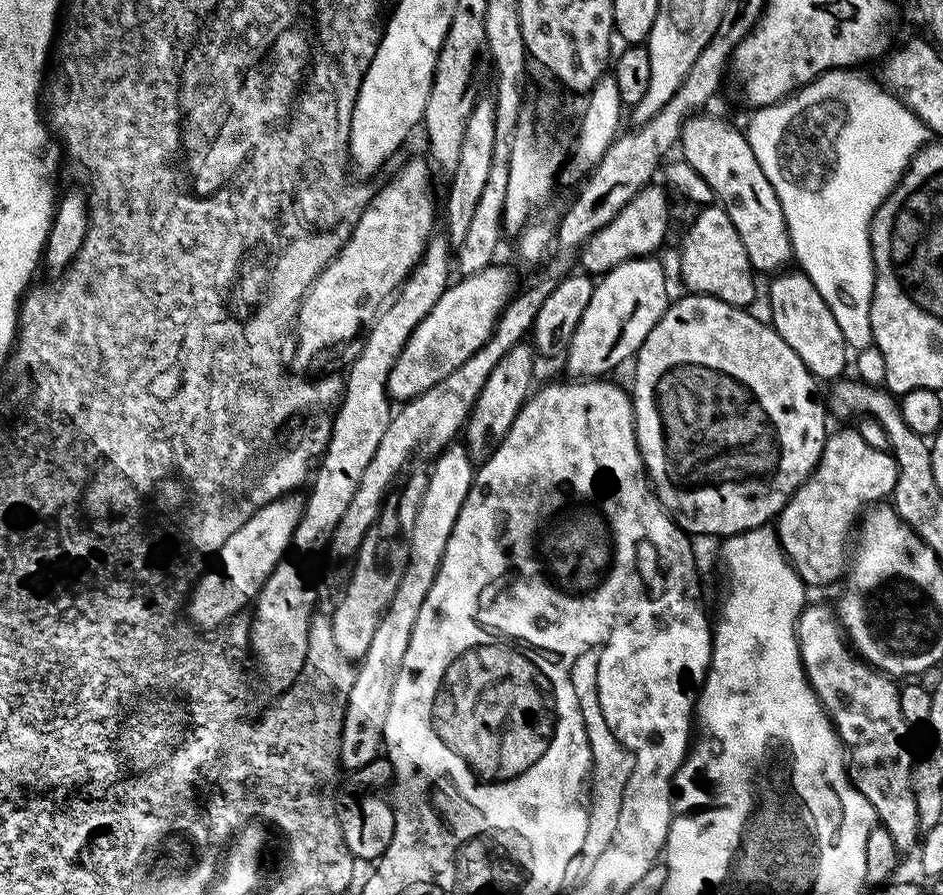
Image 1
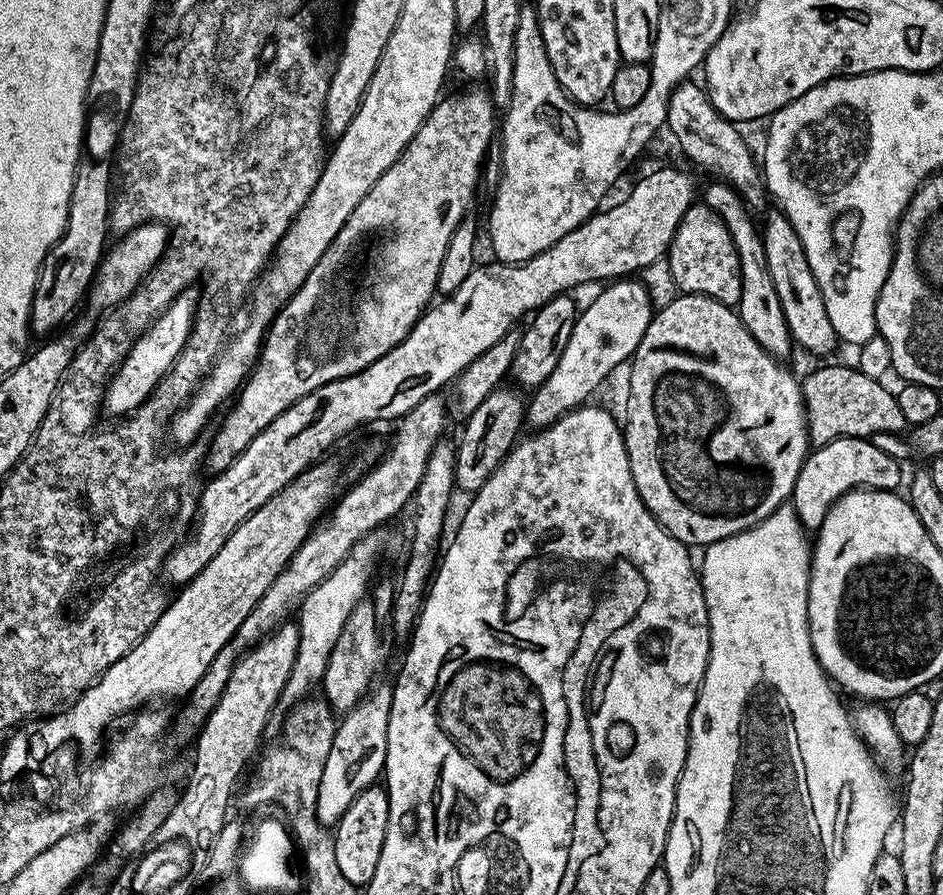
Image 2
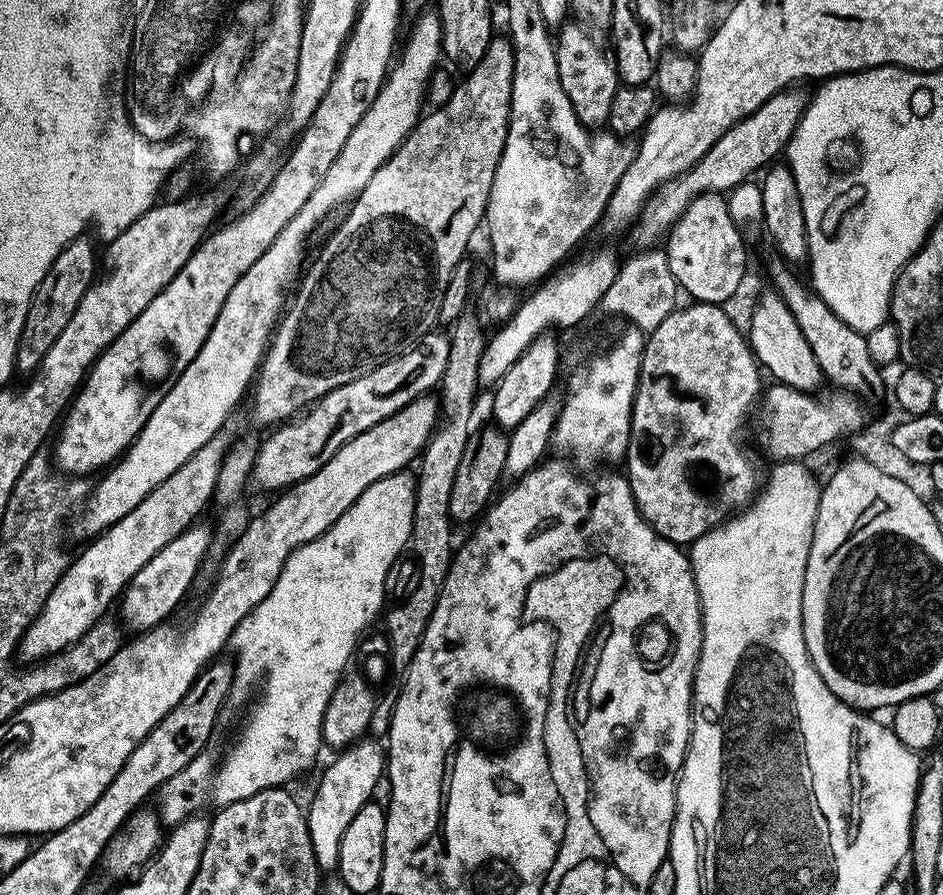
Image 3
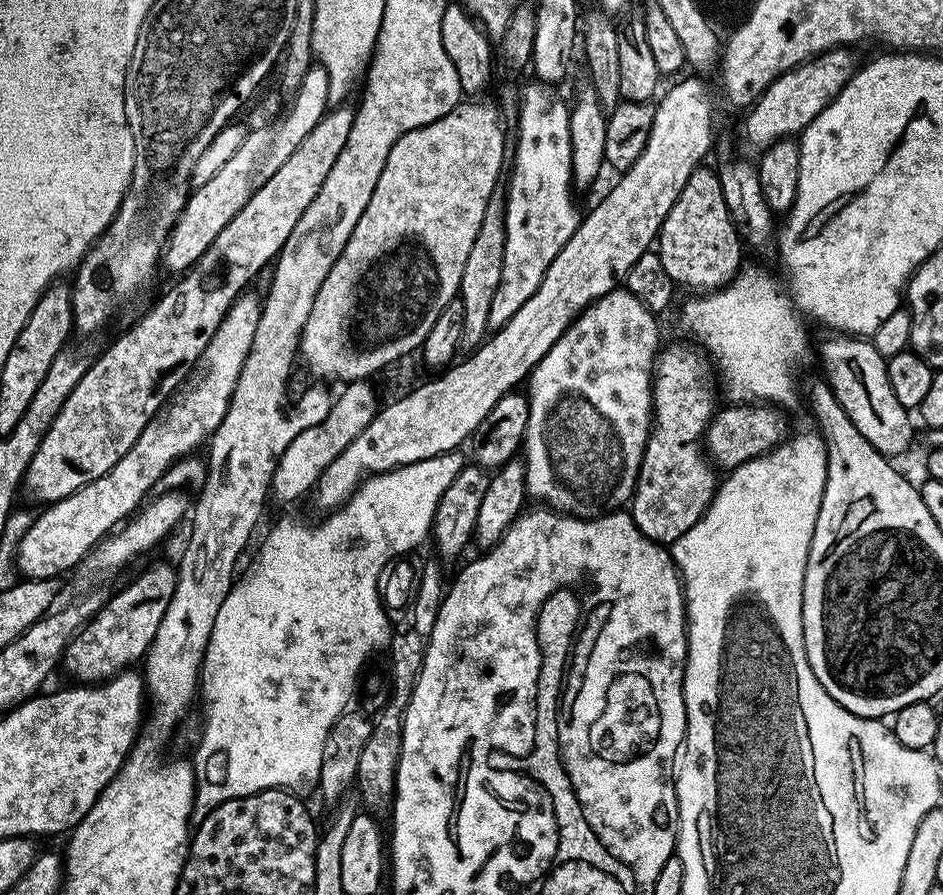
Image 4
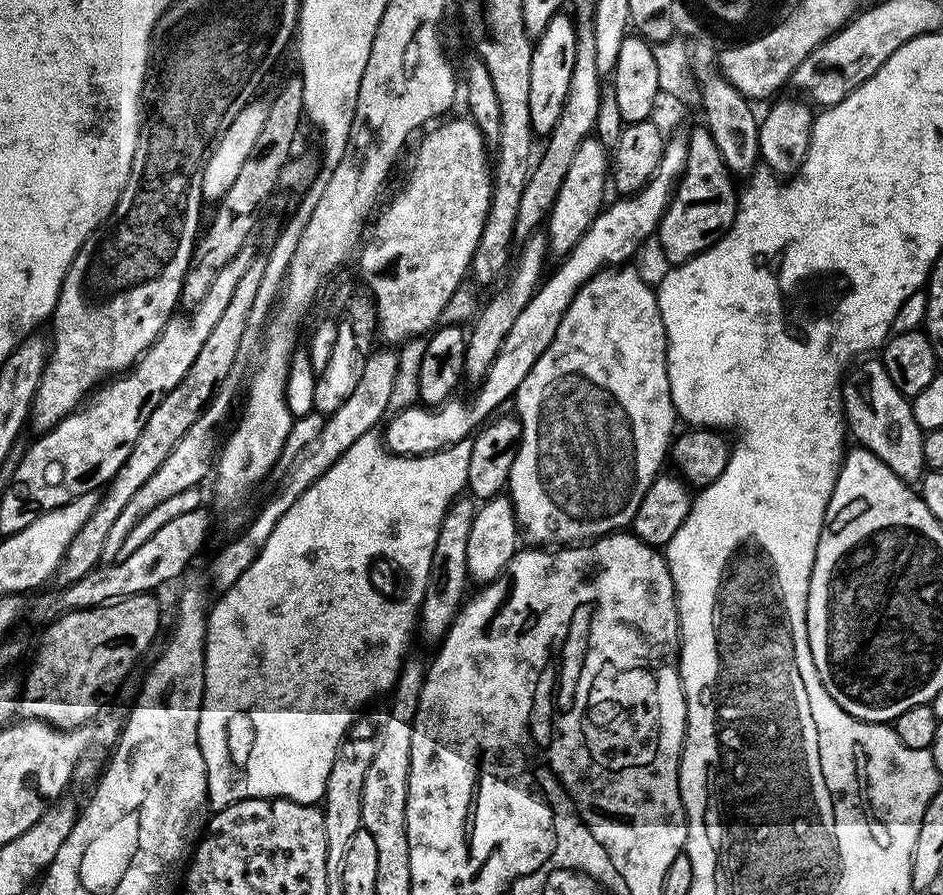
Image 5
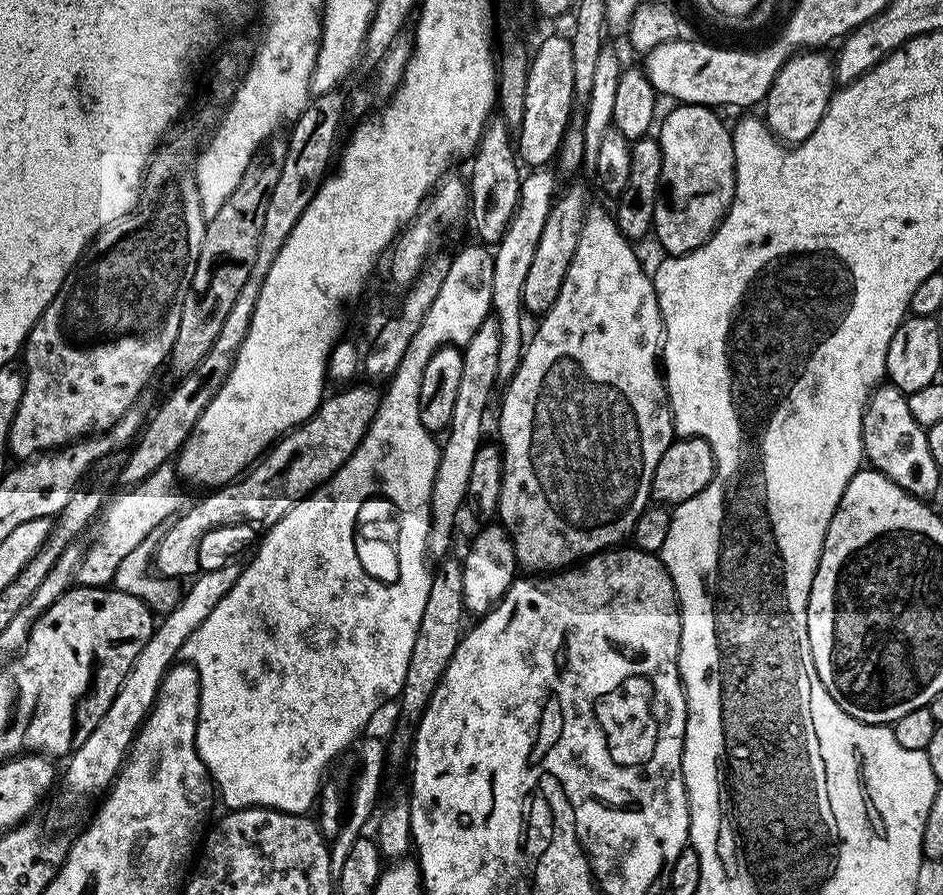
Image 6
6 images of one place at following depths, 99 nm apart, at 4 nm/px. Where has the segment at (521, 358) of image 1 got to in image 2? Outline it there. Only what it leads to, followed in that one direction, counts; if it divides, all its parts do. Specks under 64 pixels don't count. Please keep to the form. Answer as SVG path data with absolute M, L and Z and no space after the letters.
M501 386L486 394L486 398L482 398L477 408L467 413L466 419L468 421L464 424L464 433L456 444L454 478L459 491L474 494L487 482L490 474L498 470L498 466L517 444L518 437L521 435L520 427L523 429L526 424L526 404L523 399L520 401L508 386Z

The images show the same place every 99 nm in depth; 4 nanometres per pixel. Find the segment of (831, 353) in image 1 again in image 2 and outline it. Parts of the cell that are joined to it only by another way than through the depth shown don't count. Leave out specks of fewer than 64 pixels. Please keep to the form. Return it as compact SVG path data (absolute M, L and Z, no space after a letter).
M772 212L762 220L762 235L766 250L766 266L770 270L770 278L774 278L774 290L778 290L778 302L782 302L782 314L786 314L786 326L790 330L793 341L800 344L808 352L816 356L824 356L832 352L838 345L838 337L830 322L830 314L826 314L826 302L814 274L810 270L810 262L806 258L804 237L780 212Z

